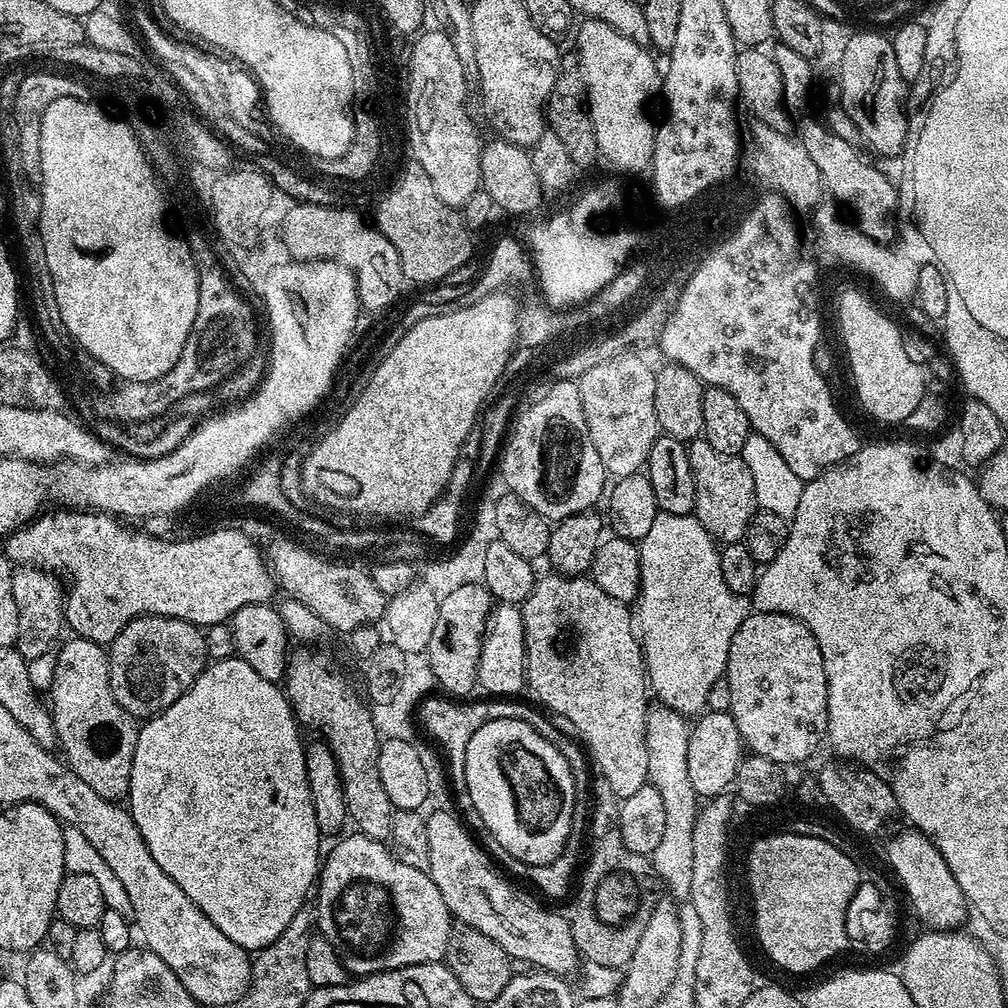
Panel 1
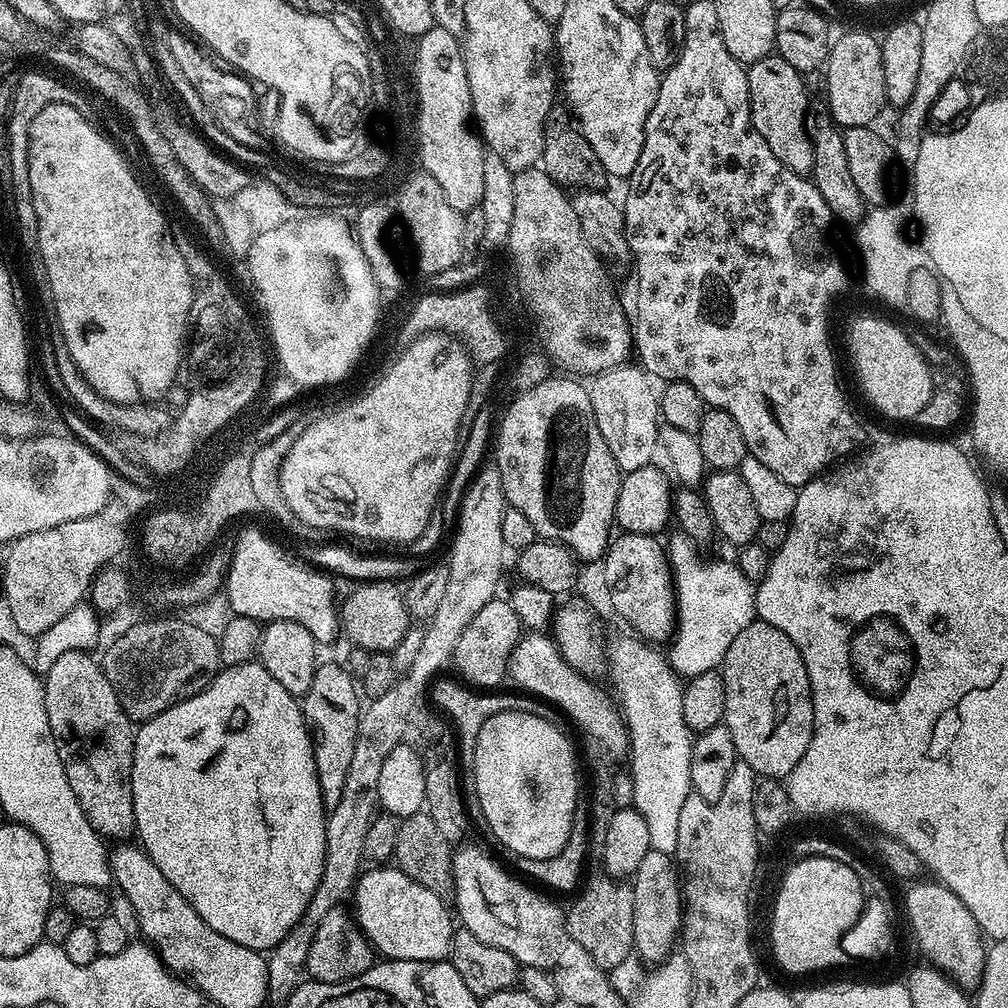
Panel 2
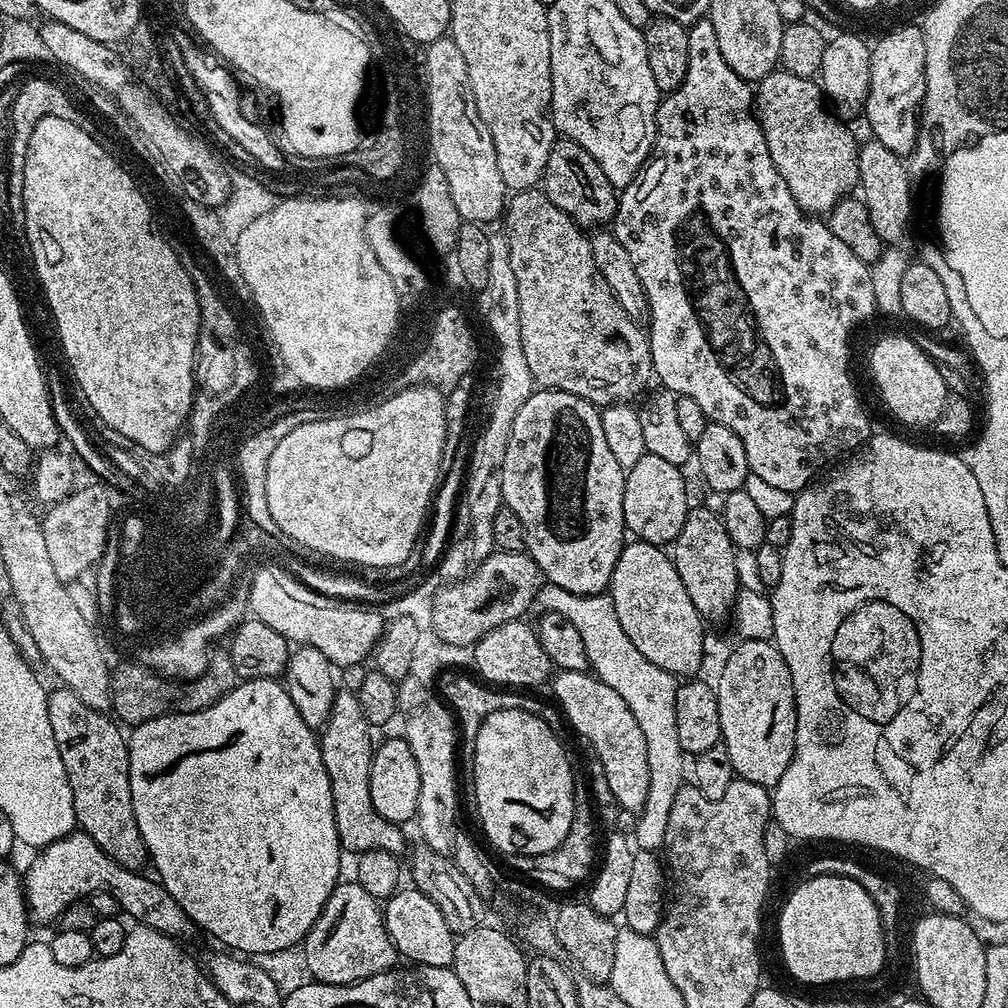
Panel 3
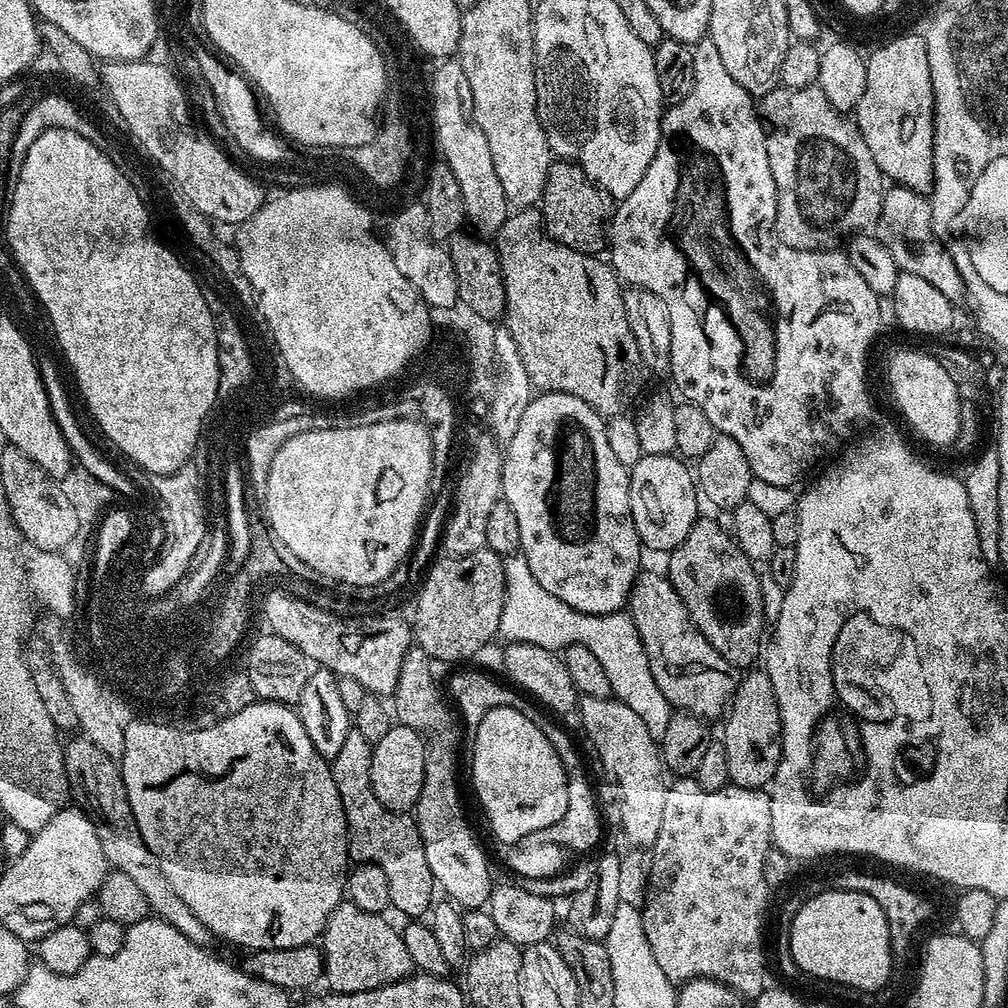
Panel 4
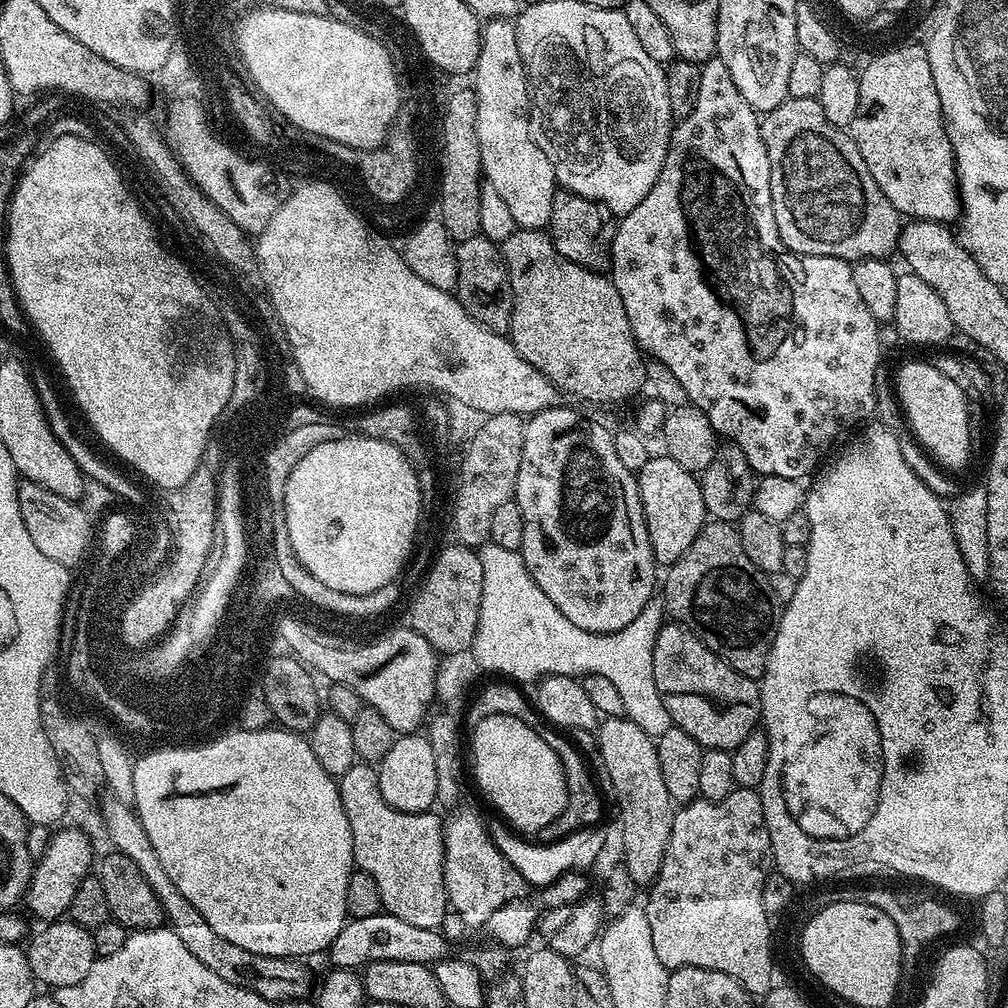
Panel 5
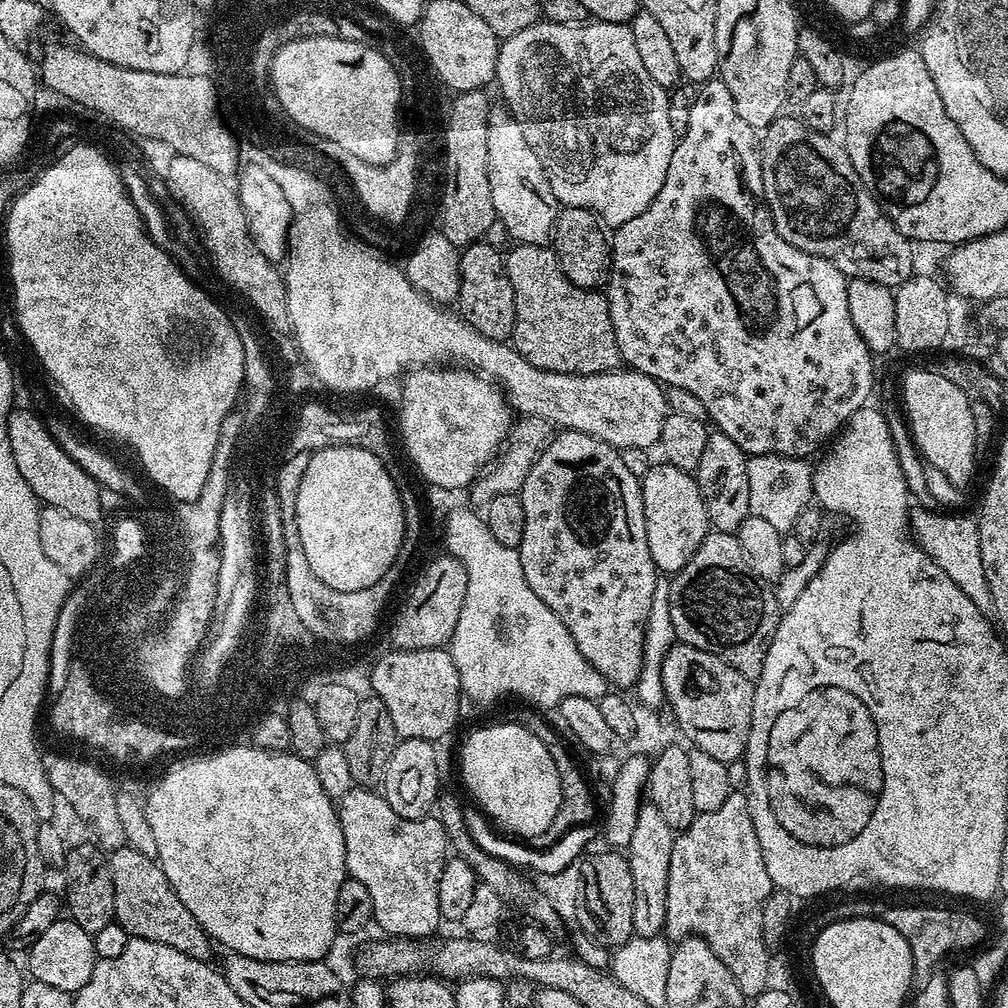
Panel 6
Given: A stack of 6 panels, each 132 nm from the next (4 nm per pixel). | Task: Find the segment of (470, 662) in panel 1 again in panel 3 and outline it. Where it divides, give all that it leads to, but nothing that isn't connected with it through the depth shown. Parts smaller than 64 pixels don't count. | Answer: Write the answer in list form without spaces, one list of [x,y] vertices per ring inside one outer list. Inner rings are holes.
[[[523,619],[511,620],[502,626],[498,626],[494,630],[490,630],[490,634],[486,634],[474,645],[474,668],[477,673],[489,685],[492,686],[511,686],[516,690],[532,690],[535,684],[540,684],[549,679],[553,675],[554,669],[550,658],[546,658],[546,650],[542,650],[542,642],[536,637],[535,627],[531,623],[524,624]]]

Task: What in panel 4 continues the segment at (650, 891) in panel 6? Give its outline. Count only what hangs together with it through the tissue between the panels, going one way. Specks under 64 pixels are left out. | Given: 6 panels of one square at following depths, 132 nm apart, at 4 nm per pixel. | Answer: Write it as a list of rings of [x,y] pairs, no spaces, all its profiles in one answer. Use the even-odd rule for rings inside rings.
[[[583,697],[578,704],[578,717],[600,764],[612,775],[616,792],[620,795],[620,824],[624,832],[644,850],[651,849],[662,827],[662,813],[666,807],[669,781],[664,780],[666,769],[660,745],[646,730],[646,722],[615,698]]]

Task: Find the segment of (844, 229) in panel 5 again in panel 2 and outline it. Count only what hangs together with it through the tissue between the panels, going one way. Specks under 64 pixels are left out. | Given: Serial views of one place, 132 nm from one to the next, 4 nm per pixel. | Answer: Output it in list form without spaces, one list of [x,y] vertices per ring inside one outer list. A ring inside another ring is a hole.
[[[779,54],[762,58],[758,62],[747,65],[748,89],[750,90],[750,110],[754,126],[766,138],[770,150],[790,170],[801,174],[812,170],[812,138],[808,135],[806,118],[810,95],[804,85],[805,77],[790,62],[786,62]]]

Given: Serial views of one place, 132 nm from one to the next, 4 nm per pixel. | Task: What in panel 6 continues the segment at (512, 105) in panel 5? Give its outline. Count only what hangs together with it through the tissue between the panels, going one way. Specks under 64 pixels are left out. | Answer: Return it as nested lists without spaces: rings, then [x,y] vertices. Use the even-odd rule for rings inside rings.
[[[507,110],[489,111],[486,130],[486,154],[490,198],[494,198],[494,210],[498,223],[508,231],[516,244],[547,245],[556,225],[558,201],[544,173],[542,162],[530,150],[522,126],[513,120]]]

